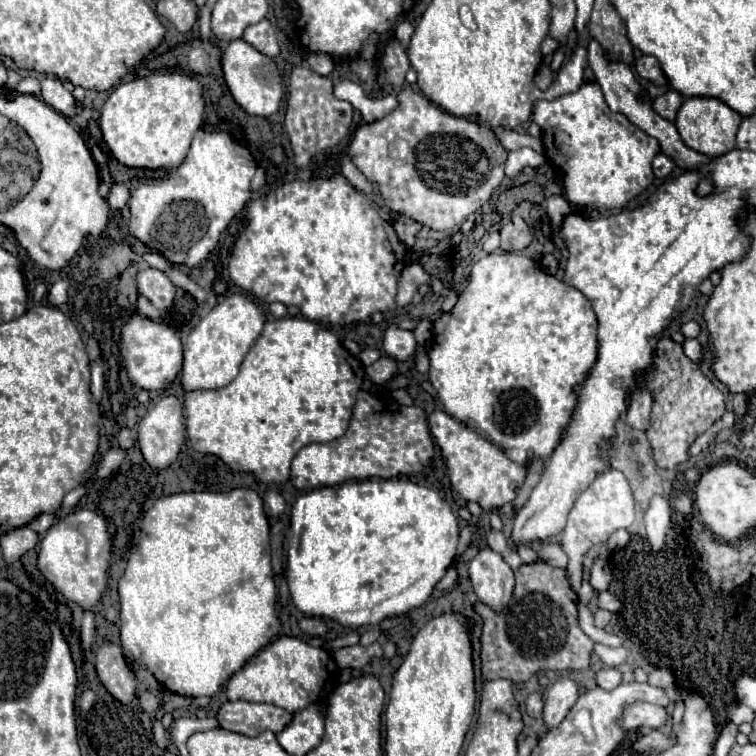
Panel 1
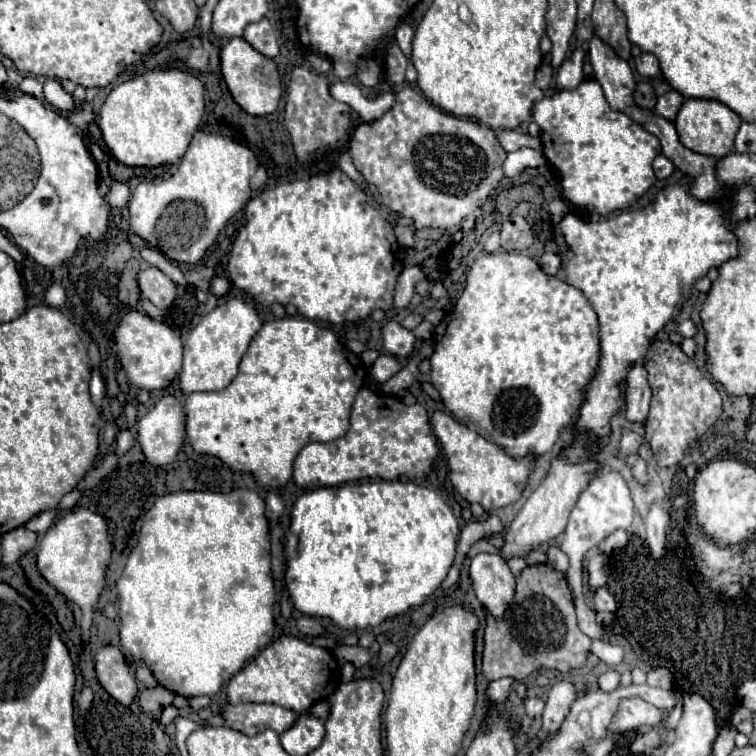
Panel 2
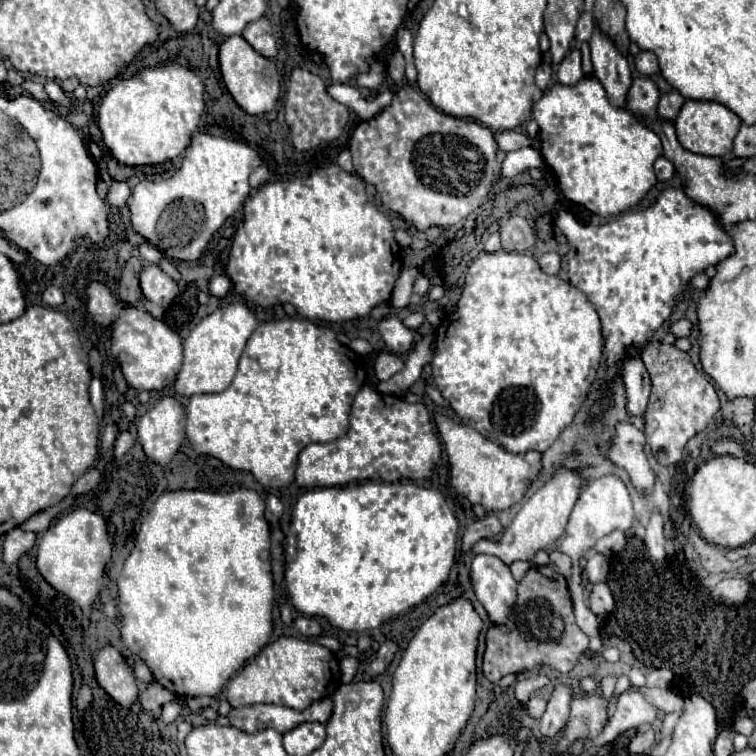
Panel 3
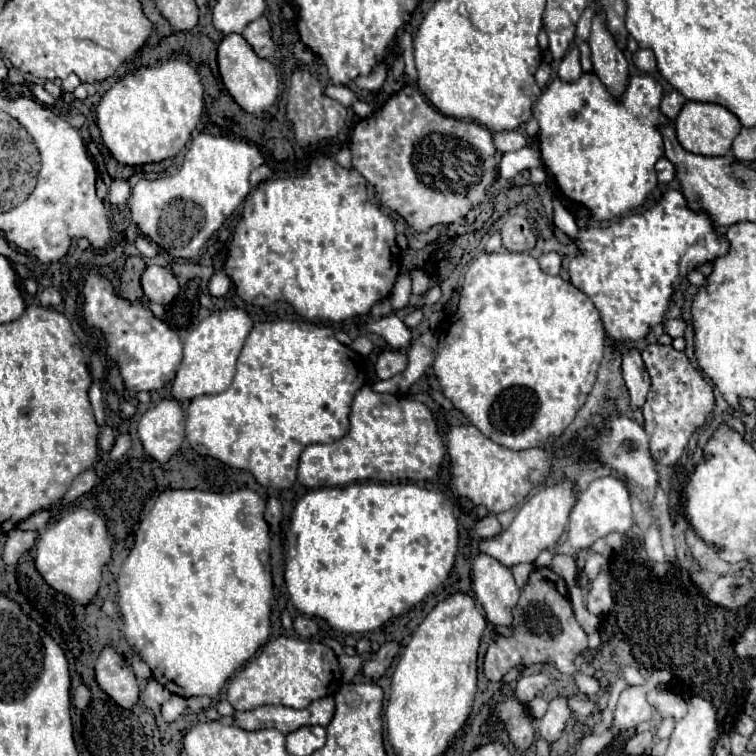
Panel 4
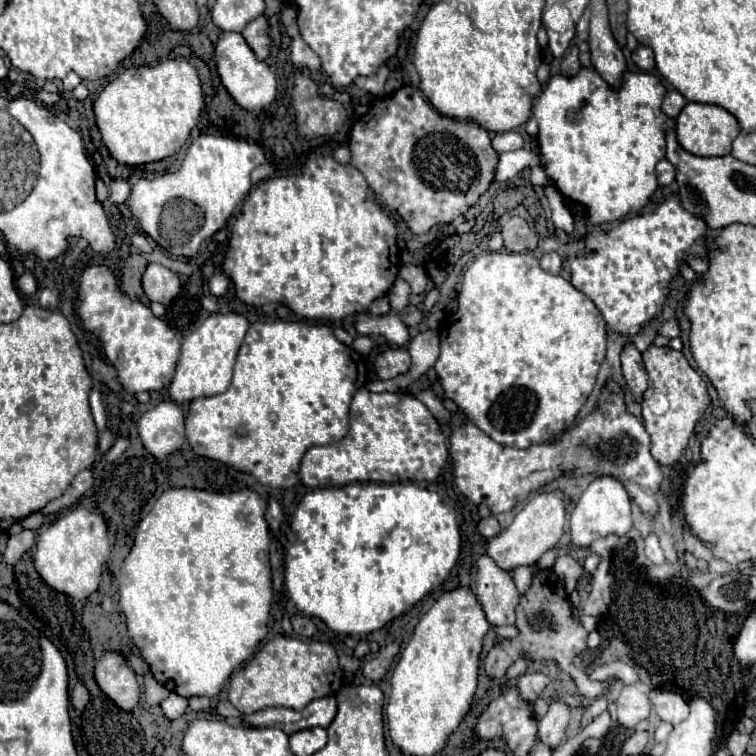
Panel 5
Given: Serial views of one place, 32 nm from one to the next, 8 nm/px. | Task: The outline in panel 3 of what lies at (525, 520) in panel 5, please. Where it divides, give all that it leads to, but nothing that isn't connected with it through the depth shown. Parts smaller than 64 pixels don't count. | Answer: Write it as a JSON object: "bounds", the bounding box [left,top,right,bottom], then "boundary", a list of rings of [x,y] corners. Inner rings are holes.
{"bounds":[474,470,582,564],"boundary":[[[560,470],[550,482],[546,482],[546,486],[542,486],[536,494],[532,494],[524,506],[520,508],[520,512],[516,514],[516,518],[512,520],[512,524],[498,536],[498,538],[492,538],[492,540],[480,540],[474,544],[474,552],[476,554],[490,554],[490,556],[498,556],[504,564],[512,564],[512,562],[518,562],[518,560],[532,560],[536,556],[538,550],[544,550],[544,548],[550,548],[550,544],[554,544],[566,524],[568,524],[568,516],[578,500],[578,494],[580,494],[580,486],[582,486],[582,480],[568,472],[568,470]]]}

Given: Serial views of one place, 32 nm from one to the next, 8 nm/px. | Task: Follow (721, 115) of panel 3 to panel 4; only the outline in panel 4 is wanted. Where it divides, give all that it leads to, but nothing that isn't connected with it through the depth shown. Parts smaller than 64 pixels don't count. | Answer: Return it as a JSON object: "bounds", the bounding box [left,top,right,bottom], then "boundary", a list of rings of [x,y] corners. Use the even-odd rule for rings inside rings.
{"bounds":[676,102,740,156],"boundary":[[[686,102],[680,110],[676,124],[678,142],[692,154],[700,156],[728,156],[732,150],[732,140],[740,134],[740,120],[728,112],[720,104],[704,104],[704,102]]]}

